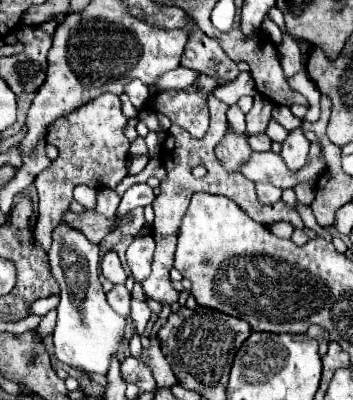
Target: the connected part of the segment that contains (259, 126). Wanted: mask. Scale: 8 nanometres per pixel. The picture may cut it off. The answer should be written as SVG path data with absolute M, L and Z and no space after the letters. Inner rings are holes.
M260 94L254 96L254 106L246 114L246 134L248 136L256 136L256 134L264 134L266 132L272 108L274 108L274 104L270 100L266 100Z

